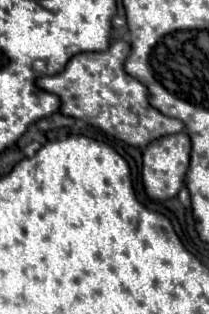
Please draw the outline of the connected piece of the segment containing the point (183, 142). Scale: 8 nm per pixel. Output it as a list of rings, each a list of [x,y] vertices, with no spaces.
[[[166,135],[152,141],[142,155],[142,183],[152,199],[172,199],[184,185],[190,161],[190,137]]]

